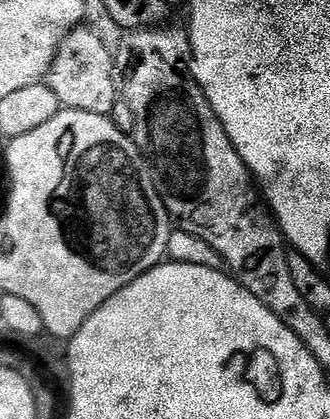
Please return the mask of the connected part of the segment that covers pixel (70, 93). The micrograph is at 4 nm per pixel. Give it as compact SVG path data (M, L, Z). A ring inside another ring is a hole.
M88 27L72 29L59 47L53 60L51 81L61 96L61 104L67 109L112 114L117 97L122 96L123 85L119 80L119 66L114 50L104 45L95 31Z

